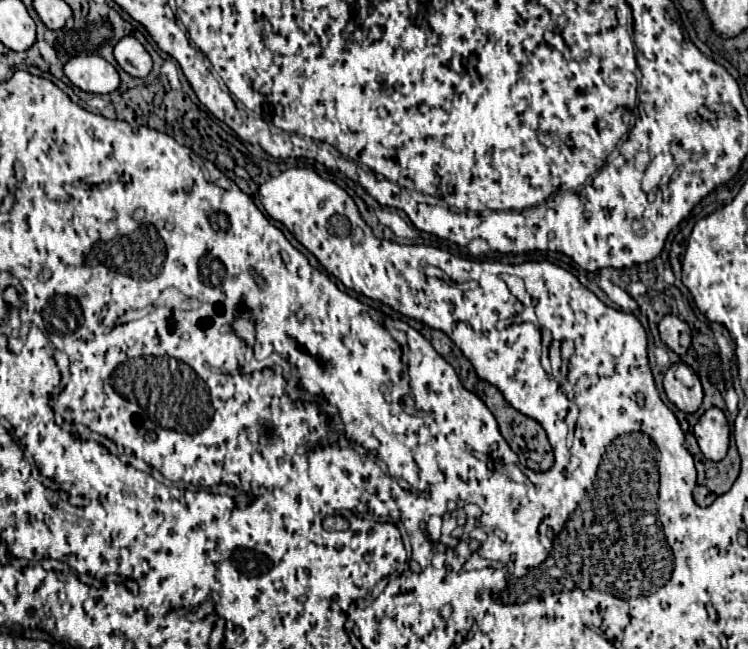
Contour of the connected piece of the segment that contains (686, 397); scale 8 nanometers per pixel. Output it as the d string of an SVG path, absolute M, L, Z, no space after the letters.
M670 367L668 373L664 375L664 391L668 395L668 399L684 413L696 413L702 405L702 385L700 381L694 383L694 387L684 387L676 375L674 375L676 367Z

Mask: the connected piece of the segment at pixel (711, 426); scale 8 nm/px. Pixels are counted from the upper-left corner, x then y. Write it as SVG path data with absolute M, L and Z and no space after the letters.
M718 407L708 409L694 427L700 451L710 461L722 461L730 445L730 425Z

